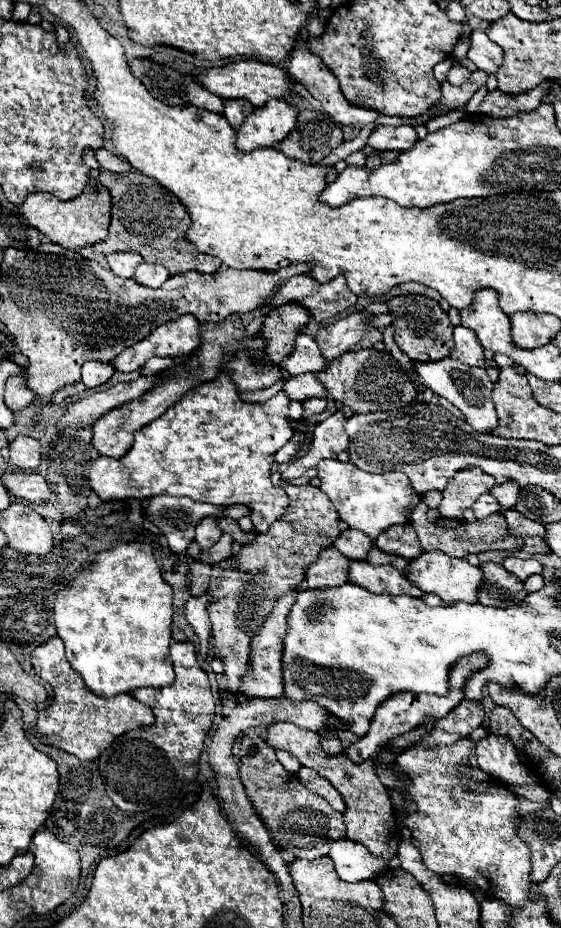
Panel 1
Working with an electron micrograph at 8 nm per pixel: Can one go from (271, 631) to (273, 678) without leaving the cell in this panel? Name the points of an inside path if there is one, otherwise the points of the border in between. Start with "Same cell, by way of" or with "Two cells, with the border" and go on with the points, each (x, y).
Same cell, by way of (256, 651), (261, 674)

